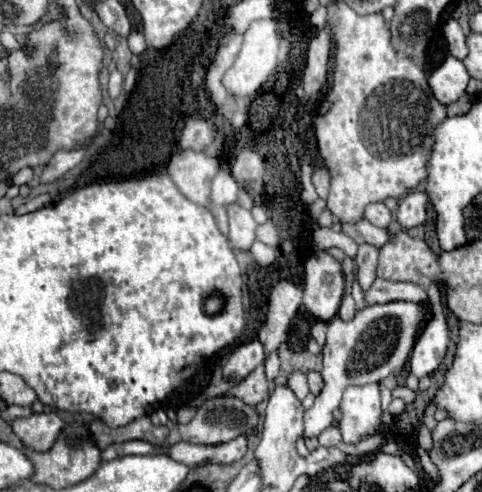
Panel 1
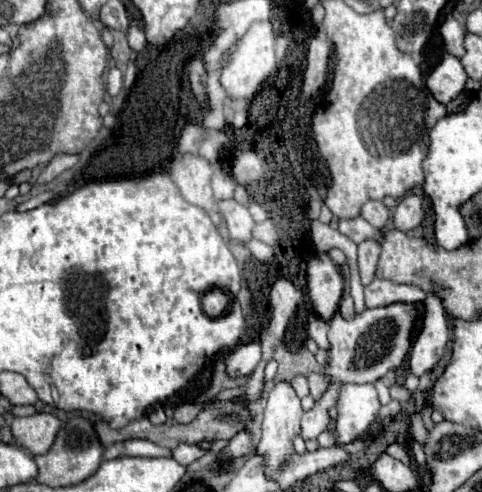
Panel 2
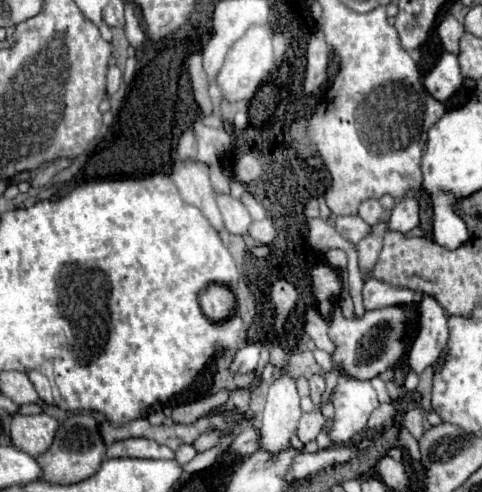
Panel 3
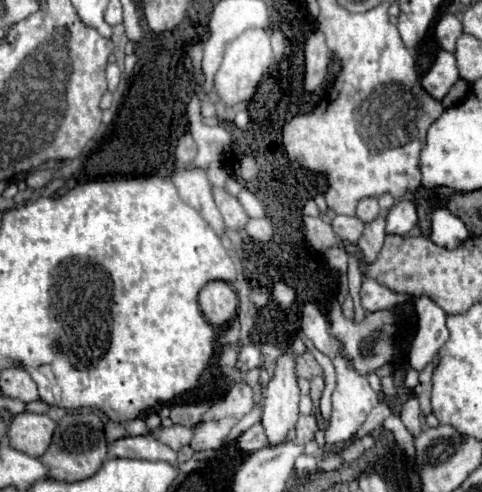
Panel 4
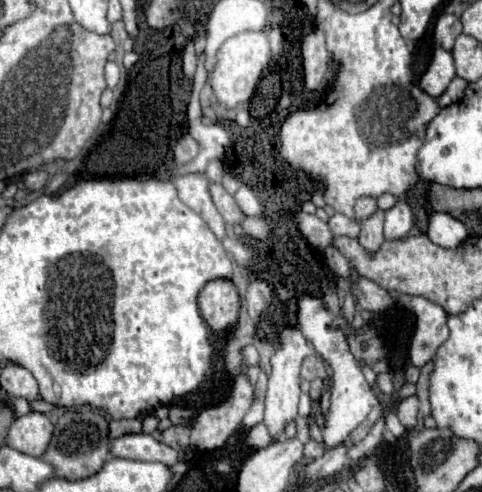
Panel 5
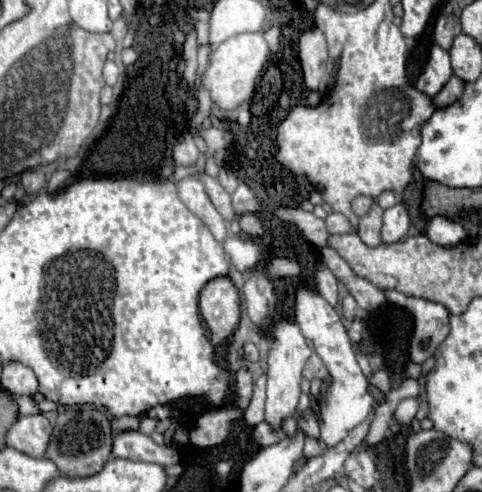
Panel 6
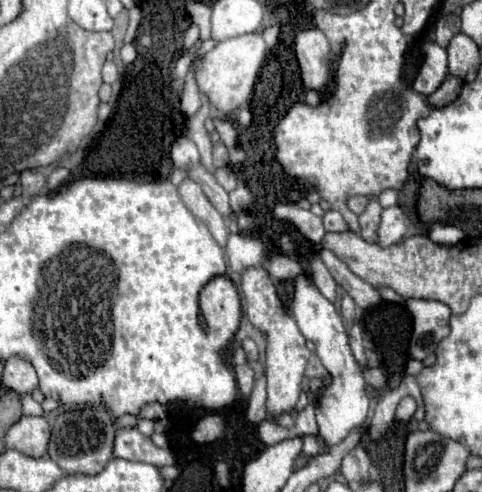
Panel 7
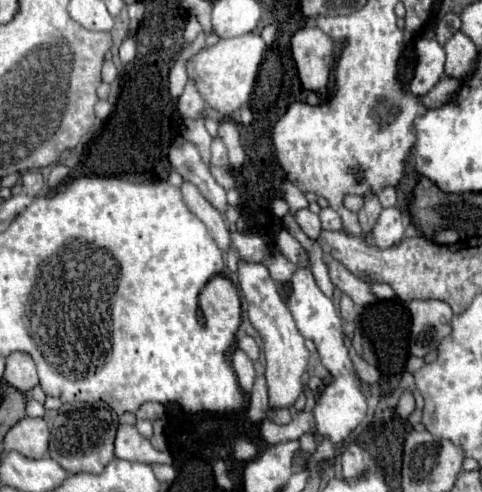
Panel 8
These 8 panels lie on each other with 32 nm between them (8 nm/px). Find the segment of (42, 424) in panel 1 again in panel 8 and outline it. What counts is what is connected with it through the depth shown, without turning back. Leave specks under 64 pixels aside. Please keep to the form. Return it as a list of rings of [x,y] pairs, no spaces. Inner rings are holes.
[[[24,418],[4,438],[4,450],[16,450],[26,458],[42,458],[48,452],[48,426],[44,418]]]

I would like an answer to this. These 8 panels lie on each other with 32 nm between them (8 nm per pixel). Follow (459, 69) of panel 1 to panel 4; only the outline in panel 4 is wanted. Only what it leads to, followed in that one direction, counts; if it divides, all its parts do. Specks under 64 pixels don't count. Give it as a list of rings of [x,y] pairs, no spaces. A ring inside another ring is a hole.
[[[438,50],[434,64],[422,78],[422,88],[436,100],[442,100],[450,86],[460,78],[456,72],[456,58],[446,50]]]

